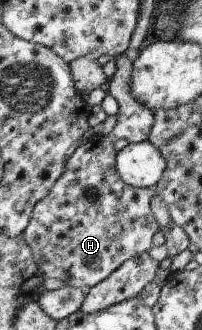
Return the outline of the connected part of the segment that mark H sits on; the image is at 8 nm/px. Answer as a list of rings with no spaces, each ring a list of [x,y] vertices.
[[[122,54],[115,61],[117,70],[105,85],[107,93],[119,104],[117,122],[107,136],[95,135],[84,145],[78,146],[66,166],[66,177],[54,186],[54,193],[33,209],[34,225],[25,229],[22,237],[33,250],[33,258],[45,278],[56,277],[65,285],[84,289],[93,288],[116,272],[125,261],[149,252],[152,237],[158,231],[157,218],[150,211],[150,199],[156,189],[129,186],[114,167],[114,142],[128,139],[130,143],[149,139],[155,117],[154,111],[138,103],[131,96],[130,80],[133,63]]]

